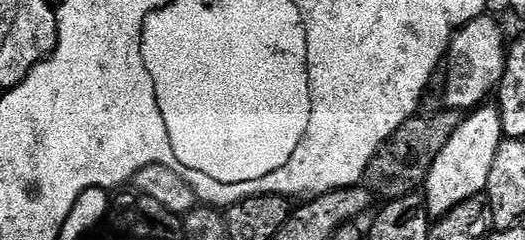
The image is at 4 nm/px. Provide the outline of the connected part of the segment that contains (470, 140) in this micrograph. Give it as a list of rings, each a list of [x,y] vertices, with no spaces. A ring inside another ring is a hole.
[[[484,104],[464,117],[463,123],[457,132],[453,132],[453,136],[449,136],[449,144],[441,148],[441,156],[437,156],[433,168],[427,173],[425,197],[427,212],[432,219],[444,218],[453,208],[457,208],[457,204],[486,191],[489,168],[493,168],[493,160],[504,140],[503,122],[494,105]]]

